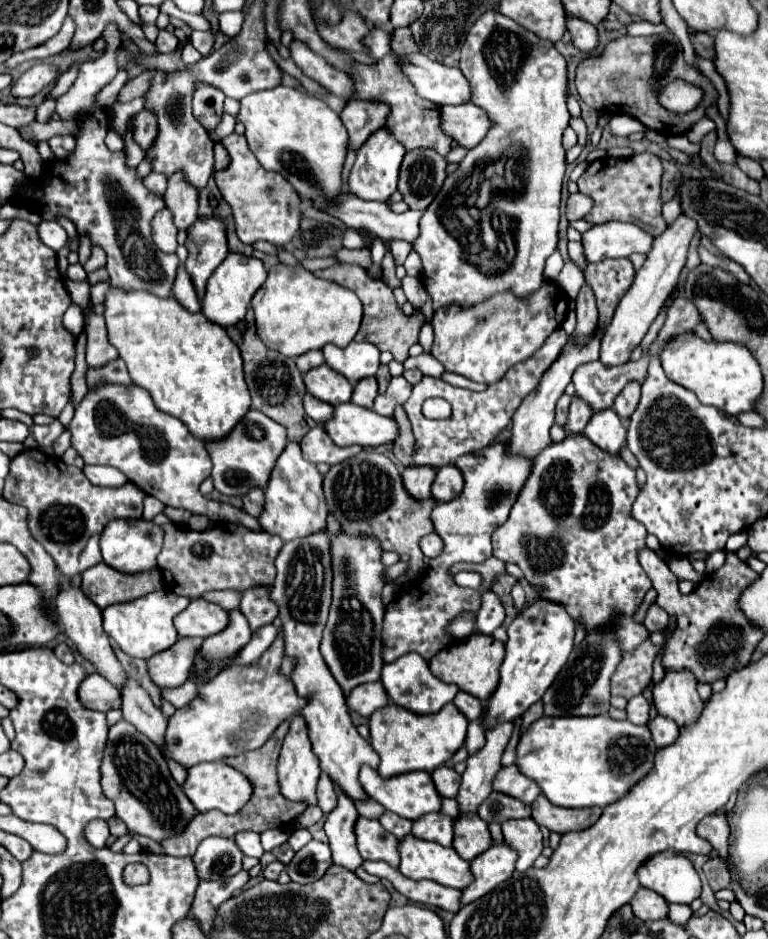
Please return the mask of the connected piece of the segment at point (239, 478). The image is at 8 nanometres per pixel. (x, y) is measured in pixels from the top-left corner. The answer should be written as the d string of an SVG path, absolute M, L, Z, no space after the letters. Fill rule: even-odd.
M249 410L247 416L233 428L233 432L217 442L207 442L209 456L213 460L213 482L215 490L219 490L225 496L245 496L251 488L263 488L267 486L267 480L271 478L271 468L275 466L275 460L281 456L283 448L287 444L287 432L283 432L283 426L263 412Z

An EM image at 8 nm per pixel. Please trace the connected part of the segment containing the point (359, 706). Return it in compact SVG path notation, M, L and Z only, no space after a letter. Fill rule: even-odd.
M381 682L359 684L347 696L347 706L365 718L369 718L377 708L383 708L387 704L389 704L389 696Z

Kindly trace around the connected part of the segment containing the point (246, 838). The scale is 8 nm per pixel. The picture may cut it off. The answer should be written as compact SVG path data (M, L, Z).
M237 832L235 834L235 844L239 846L239 850L245 854L245 856L255 856L255 858L261 858L263 856L263 846L259 842L259 834L257 832Z

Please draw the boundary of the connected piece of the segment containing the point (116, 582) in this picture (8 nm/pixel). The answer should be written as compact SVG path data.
M99 562L87 572L81 574L81 590L87 598L91 598L101 610L117 604L117 602L131 602L143 594L155 592L165 588L161 572L145 572L137 576L115 572L105 562Z

